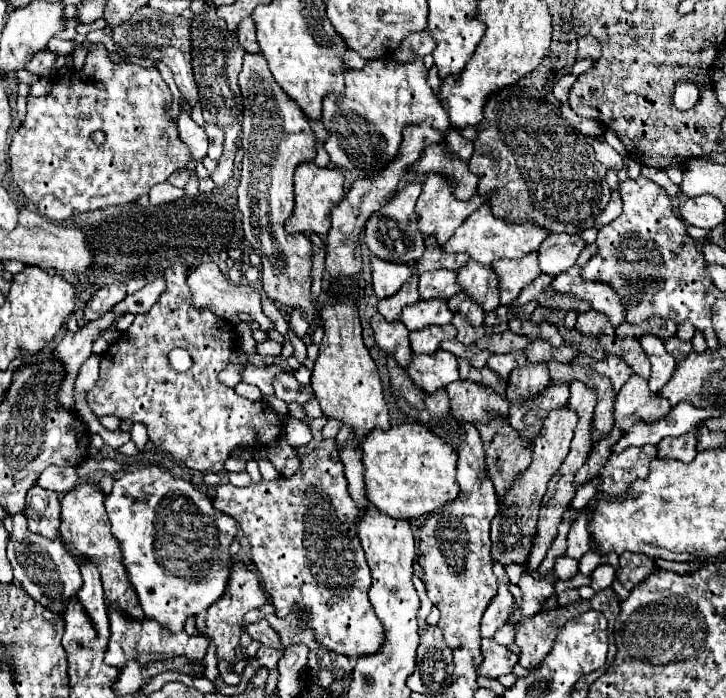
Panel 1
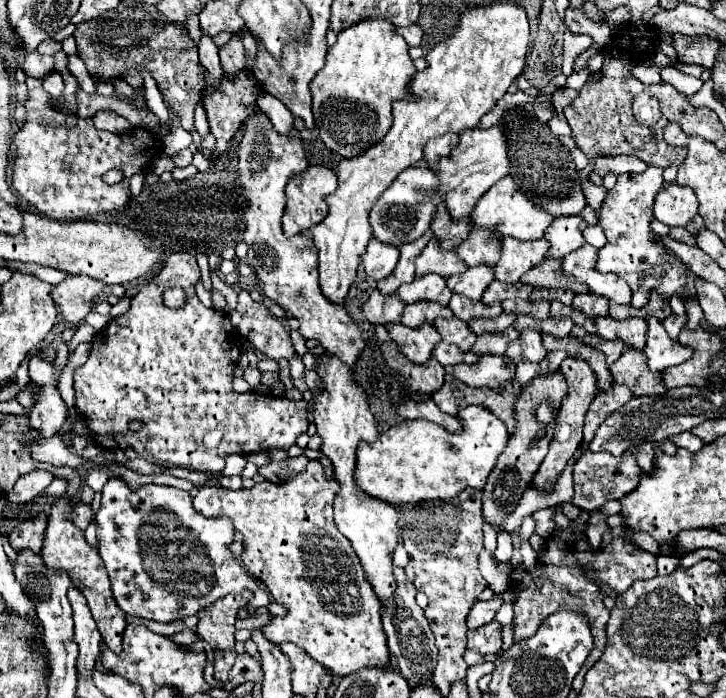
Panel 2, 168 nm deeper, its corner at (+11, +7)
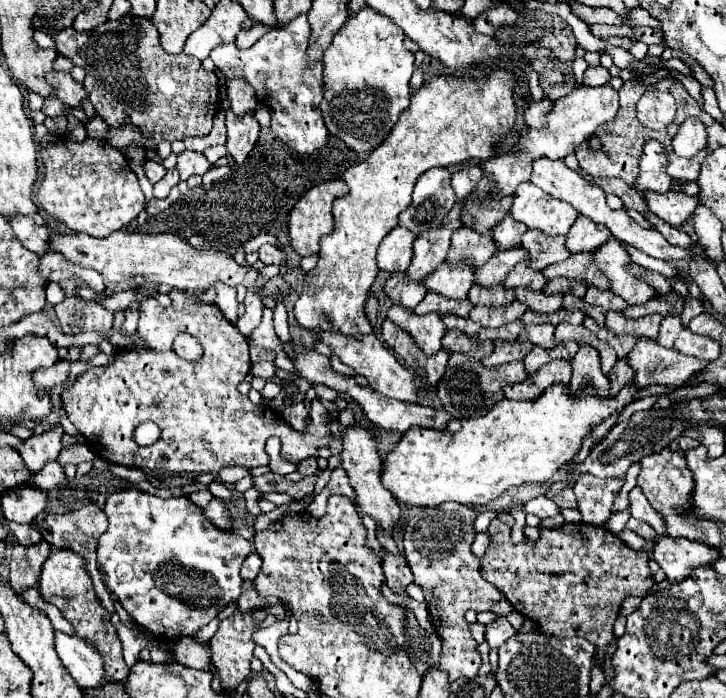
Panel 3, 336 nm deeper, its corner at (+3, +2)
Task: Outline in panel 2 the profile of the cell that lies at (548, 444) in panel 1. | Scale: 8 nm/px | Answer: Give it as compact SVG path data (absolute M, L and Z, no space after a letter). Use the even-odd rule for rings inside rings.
M556 371L556 375L538 375L538 379L528 383L528 387L520 389L520 395L514 403L514 421L516 421L514 433L510 435L510 441L508 441L504 453L498 457L498 461L496 461L496 465L494 465L490 477L488 477L488 483L482 489L482 515L484 515L486 523L500 525L500 523L504 523L506 515L516 509L518 499L522 497L524 489L530 485L534 473L538 471L540 463L544 461L544 457L548 453L550 437L552 437L552 431L554 431L554 423L552 423L546 429L546 437L540 439L540 443L534 439L534 435L540 429L540 425L536 421L536 409L538 409L540 401L550 399L554 411L558 411L560 401L564 399L564 393L566 393L566 381L564 381L564 375L560 371Z

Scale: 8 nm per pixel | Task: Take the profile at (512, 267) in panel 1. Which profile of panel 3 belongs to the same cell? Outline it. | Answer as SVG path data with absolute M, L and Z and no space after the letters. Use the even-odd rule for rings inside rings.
M528 230L522 236L520 246L528 252L528 266L534 270L544 270L546 266L570 256L568 248L564 246L564 236L542 236L536 230Z

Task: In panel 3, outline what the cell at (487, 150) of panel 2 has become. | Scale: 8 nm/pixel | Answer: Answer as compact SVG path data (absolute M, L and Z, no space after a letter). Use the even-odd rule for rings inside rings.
M608 84L604 86L582 86L574 92L570 92L568 96L556 100L556 106L552 110L546 112L546 124L542 128L530 128L526 126L526 132L520 134L518 138L518 148L516 150L508 150L500 156L488 158L482 162L482 170L486 176L490 176L494 180L494 192L492 192L492 200L500 200L504 196L510 196L518 184L528 182L530 180L530 172L532 172L532 162L546 156L546 158L564 158L566 154L574 152L574 146L584 142L588 136L594 134L594 130L606 122L612 120L618 112L618 92L612 90Z

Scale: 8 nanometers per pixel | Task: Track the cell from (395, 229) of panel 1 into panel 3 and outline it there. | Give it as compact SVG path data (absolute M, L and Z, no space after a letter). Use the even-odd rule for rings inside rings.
M432 168L424 172L416 180L412 202L398 216L398 226L408 228L416 236L440 226L444 216L456 204L450 176L452 174L446 168Z

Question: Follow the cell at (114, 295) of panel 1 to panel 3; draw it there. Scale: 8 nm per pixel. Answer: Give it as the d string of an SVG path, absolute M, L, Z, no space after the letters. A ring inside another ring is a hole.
M68 296L64 302L54 306L58 322L64 332L108 332L112 330L114 317L104 306L94 300L84 300L80 296Z

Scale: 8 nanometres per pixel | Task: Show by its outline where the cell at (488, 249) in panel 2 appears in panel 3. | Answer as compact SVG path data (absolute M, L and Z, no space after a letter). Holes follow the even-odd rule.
M506 216L494 230L492 230L492 240L496 244L496 248L500 252L506 252L506 250L512 250L512 248L518 248L520 244L520 236L526 232L528 228L524 228L524 224L512 220L510 216Z

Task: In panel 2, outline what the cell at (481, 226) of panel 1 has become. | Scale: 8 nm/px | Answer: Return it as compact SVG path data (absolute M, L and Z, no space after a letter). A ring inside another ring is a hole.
M504 177L494 187L490 187L488 193L484 193L484 197L476 203L470 217L476 229L492 229L496 225L496 233L500 237L510 235L516 239L542 239L544 231L554 221L552 215L548 215L542 207L536 207L536 203L532 203L520 191L520 187L516 187L516 181L512 177Z

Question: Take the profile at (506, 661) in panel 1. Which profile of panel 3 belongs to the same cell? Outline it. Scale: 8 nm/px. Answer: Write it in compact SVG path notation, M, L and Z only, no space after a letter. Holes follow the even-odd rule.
M504 616L496 618L494 622L490 622L486 626L486 642L490 648L500 648L514 634L516 634L516 630L512 628L512 624Z

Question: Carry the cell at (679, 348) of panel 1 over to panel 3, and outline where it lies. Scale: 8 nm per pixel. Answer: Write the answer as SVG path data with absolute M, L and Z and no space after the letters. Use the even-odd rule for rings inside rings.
M690 294L686 296L686 304L684 304L684 310L682 310L682 314L680 314L680 318L682 318L682 324L686 326L694 316L698 316L698 314L702 314L702 302L700 300L696 300L696 298L692 298Z

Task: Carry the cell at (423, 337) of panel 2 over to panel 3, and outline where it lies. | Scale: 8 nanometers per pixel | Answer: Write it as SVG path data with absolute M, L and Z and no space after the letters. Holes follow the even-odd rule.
M392 306L388 310L388 318L396 326L400 326L406 334L410 334L426 356L432 356L440 350L440 340L448 330L444 328L444 322L440 316L432 316L432 314L416 316L414 312L400 306Z

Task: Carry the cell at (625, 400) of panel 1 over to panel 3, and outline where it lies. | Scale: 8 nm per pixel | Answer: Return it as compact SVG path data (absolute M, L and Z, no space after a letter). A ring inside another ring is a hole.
M638 338L636 346L628 354L628 364L634 370L634 384L640 388L650 384L678 388L708 362L696 360L694 356L680 356L680 352L662 348L654 340Z

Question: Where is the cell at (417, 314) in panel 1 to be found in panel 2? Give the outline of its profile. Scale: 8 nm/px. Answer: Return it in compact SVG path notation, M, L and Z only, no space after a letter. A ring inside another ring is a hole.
M422 275L416 277L412 283L406 283L396 291L406 303L416 303L416 301L436 301L446 305L448 299L452 297L452 291L446 287L446 277L442 275Z

